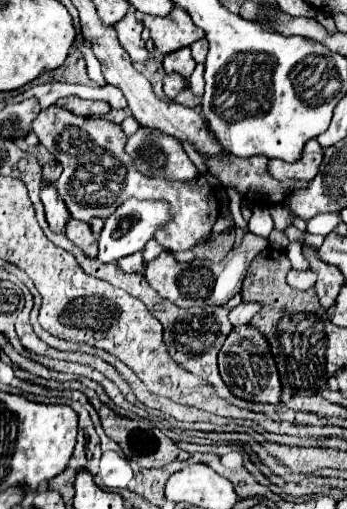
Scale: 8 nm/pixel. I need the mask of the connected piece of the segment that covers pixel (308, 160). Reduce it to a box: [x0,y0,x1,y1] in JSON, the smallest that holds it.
[268,139,322,179]

